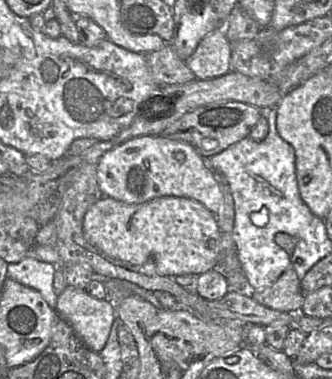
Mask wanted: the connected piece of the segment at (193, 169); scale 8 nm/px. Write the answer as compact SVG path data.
M143 135L126 140L108 150L97 164L97 181L103 196L127 204L140 204L164 196L183 197L205 206L215 217L222 206L222 192L215 179L215 172L191 145L170 140L161 135Z

